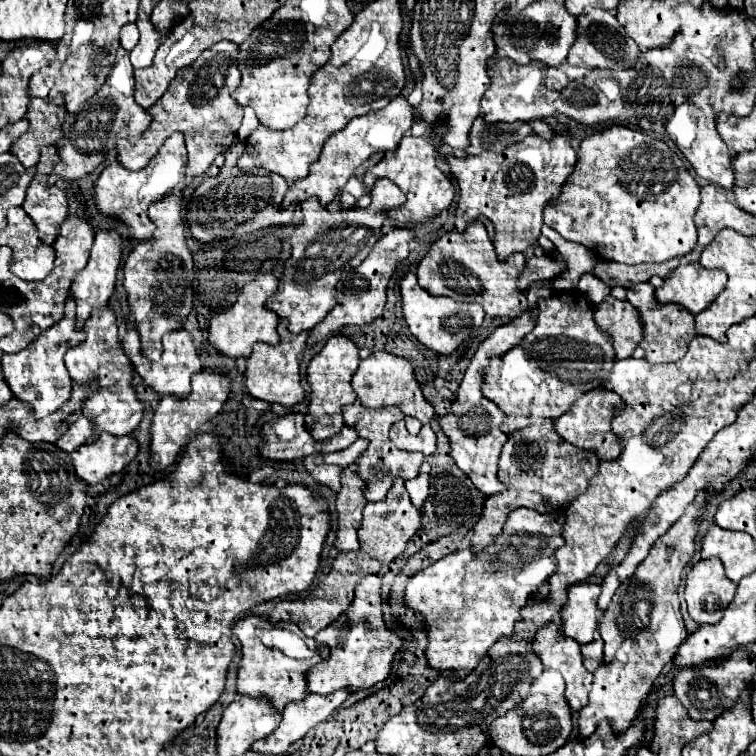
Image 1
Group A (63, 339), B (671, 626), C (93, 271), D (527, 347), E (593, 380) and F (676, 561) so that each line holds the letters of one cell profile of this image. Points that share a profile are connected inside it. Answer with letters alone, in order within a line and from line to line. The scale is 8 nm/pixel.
A
B F
C
D E

